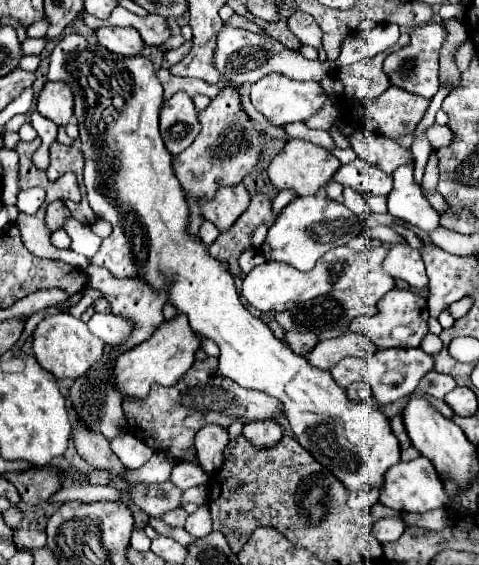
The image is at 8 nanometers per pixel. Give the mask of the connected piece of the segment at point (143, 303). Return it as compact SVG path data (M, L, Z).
M92 264L86 268L86 276L88 276L88 284L86 284L86 286L102 292L104 298L110 302L114 314L128 316L128 318L134 322L132 336L126 340L124 348L118 348L118 352L126 352L126 350L130 350L132 346L142 344L142 342L148 340L148 338L156 332L156 328L164 322L162 306L166 304L166 296L160 296L158 292L152 292L152 288L148 288L148 284L144 284L144 282L140 282L140 280L120 280L120 278L114 278L106 268L92 266Z

